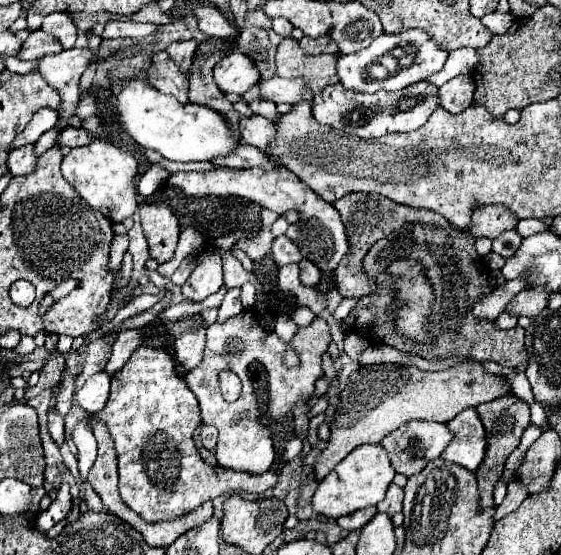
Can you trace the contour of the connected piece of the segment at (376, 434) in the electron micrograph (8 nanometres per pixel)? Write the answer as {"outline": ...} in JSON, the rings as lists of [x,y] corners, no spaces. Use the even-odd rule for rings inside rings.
{"outline":[[[480,362],[456,364],[442,372],[424,372],[414,366],[398,364],[372,364],[360,366],[350,374],[346,386],[340,390],[340,398],[334,408],[330,440],[314,462],[316,480],[320,482],[342,458],[362,444],[378,444],[384,436],[398,430],[412,420],[450,422],[458,412],[500,398],[512,390],[508,376],[490,374]]]}

